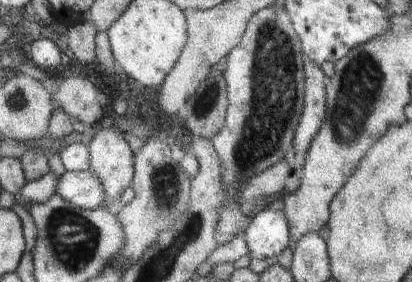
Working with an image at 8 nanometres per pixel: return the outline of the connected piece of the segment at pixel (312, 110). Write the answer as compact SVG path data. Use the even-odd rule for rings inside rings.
M307 55L305 59L306 72L306 108L298 128L295 141L295 152L305 153L311 148L313 139L320 133L327 118L327 88L329 79L322 66L313 62Z

